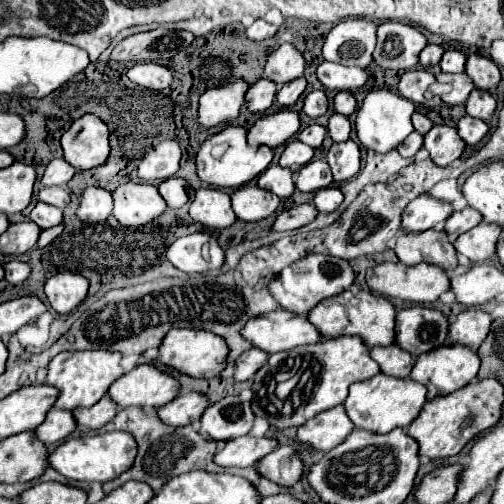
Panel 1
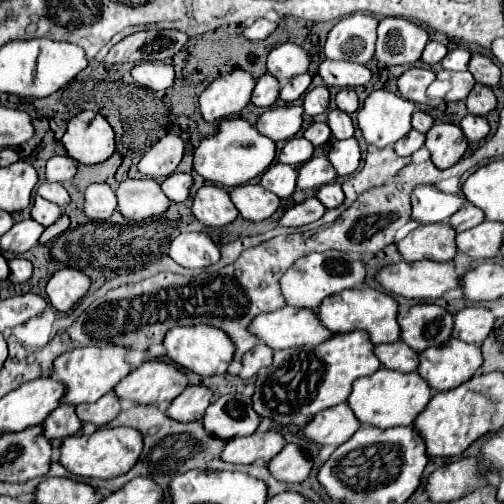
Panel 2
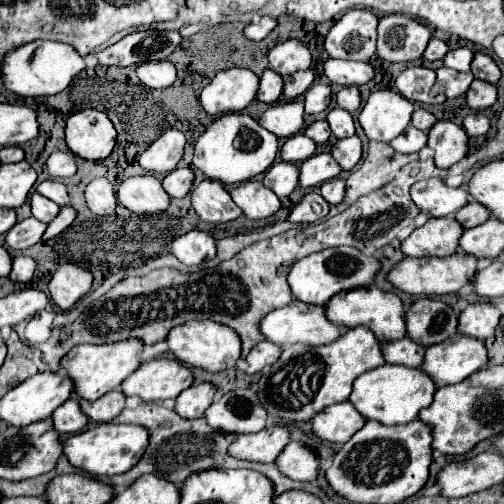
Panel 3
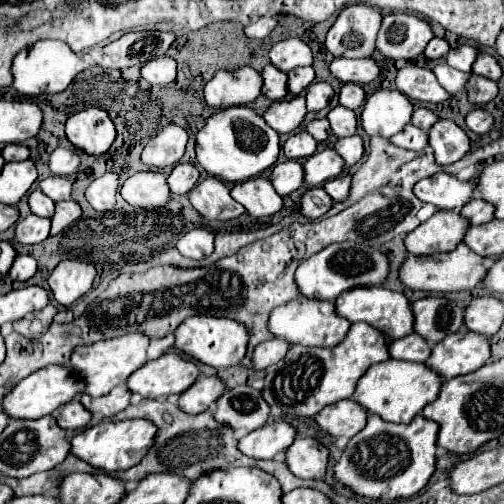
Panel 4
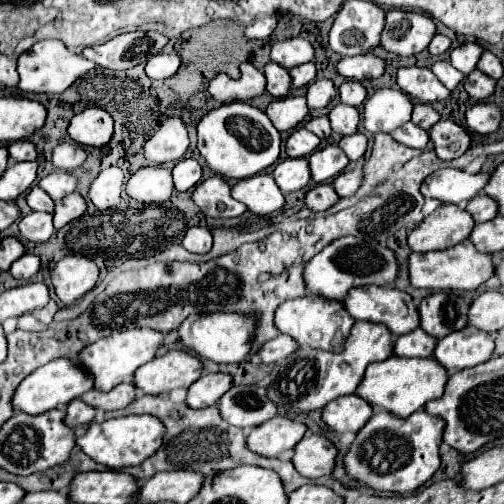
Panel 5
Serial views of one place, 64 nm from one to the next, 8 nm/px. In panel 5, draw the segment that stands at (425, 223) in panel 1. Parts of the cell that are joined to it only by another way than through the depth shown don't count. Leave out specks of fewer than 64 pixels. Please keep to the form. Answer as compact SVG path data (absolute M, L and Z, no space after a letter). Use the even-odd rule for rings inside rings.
M442 168L432 172L422 186L420 194L424 198L434 198L442 204L458 204L464 206L468 200L472 200L486 184L488 174L468 174L456 168Z

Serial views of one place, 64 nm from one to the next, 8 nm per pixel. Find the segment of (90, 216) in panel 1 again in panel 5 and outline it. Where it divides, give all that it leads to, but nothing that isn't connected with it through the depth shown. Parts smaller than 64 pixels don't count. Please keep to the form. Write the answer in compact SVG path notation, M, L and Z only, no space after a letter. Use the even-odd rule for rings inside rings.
M110 166L102 170L100 176L92 182L88 198L98 210L106 210L120 202L122 190L124 190L124 174L118 166Z

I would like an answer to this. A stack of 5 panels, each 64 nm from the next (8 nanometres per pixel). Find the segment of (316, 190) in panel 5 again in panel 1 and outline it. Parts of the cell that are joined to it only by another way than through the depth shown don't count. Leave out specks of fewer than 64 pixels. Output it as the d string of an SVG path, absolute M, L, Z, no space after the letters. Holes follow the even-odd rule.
M302 204L290 210L284 210L276 216L274 224L272 224L272 232L284 232L284 230L294 230L300 228L304 224L308 224L312 218L316 218L316 210L312 208L312 204Z

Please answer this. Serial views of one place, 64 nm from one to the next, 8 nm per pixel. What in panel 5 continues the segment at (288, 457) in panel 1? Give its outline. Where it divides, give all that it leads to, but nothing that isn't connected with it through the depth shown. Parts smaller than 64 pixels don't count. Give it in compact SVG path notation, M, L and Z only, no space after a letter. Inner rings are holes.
M310 434L310 436L304 436L294 446L292 464L296 472L302 474L304 478L322 478L332 474L334 458L336 458L334 444L324 436Z

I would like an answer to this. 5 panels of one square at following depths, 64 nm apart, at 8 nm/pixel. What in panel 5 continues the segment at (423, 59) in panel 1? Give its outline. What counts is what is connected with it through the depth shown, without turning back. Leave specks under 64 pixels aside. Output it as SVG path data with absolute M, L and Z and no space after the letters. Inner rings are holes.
M436 34L436 36L432 38L430 46L428 46L428 52L434 54L434 56L438 56L438 54L448 52L448 48L450 48L450 38L446 38L446 36L442 36L442 34Z

